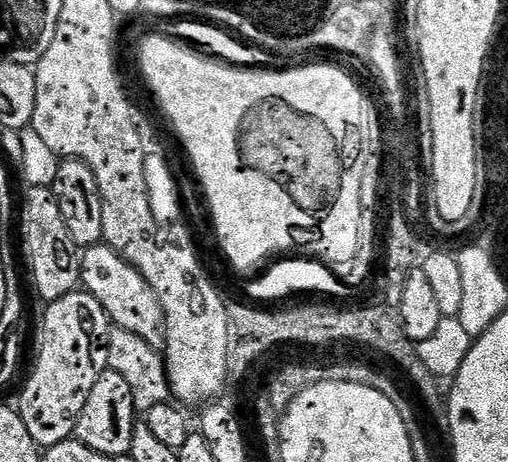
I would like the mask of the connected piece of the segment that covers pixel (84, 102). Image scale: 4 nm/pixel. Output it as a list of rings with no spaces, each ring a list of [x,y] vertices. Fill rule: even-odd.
[[[59,25],[57,31],[53,35],[53,43],[49,43],[49,51],[45,51],[45,55],[39,60],[38,65],[34,66],[35,82],[37,83],[37,99],[33,107],[33,119],[30,128],[37,131],[37,135],[41,135],[41,139],[45,143],[49,143],[49,147],[54,153],[58,153],[60,158],[74,159],[83,161],[96,171],[129,171],[133,175],[139,175],[141,171],[141,153],[139,153],[139,139],[150,135],[153,132],[152,126],[147,124],[145,118],[131,106],[131,101],[127,98],[127,93],[123,90],[123,85],[119,82],[119,73],[115,70],[115,48],[112,41],[101,41],[101,37],[95,37],[95,33],[91,35],[77,35],[77,31],[71,25]]]

